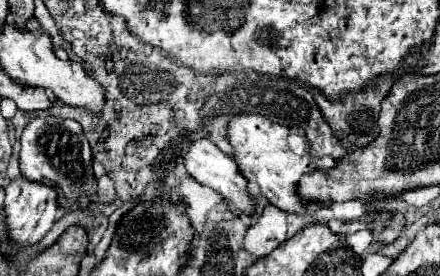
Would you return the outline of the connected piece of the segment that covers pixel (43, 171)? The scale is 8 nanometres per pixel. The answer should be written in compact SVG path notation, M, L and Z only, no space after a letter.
M55 116L33 118L21 134L19 168L31 182L41 182L57 192L57 202L65 212L87 210L97 196L97 180L91 166L91 146L81 130L81 124Z

